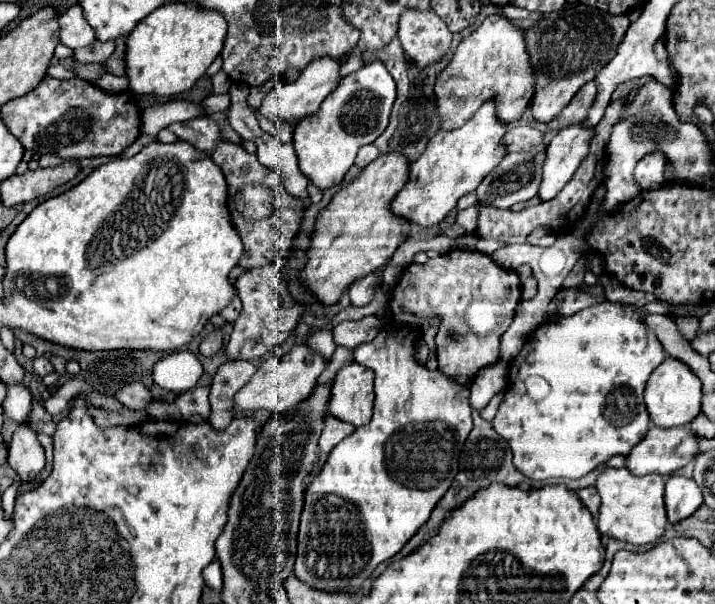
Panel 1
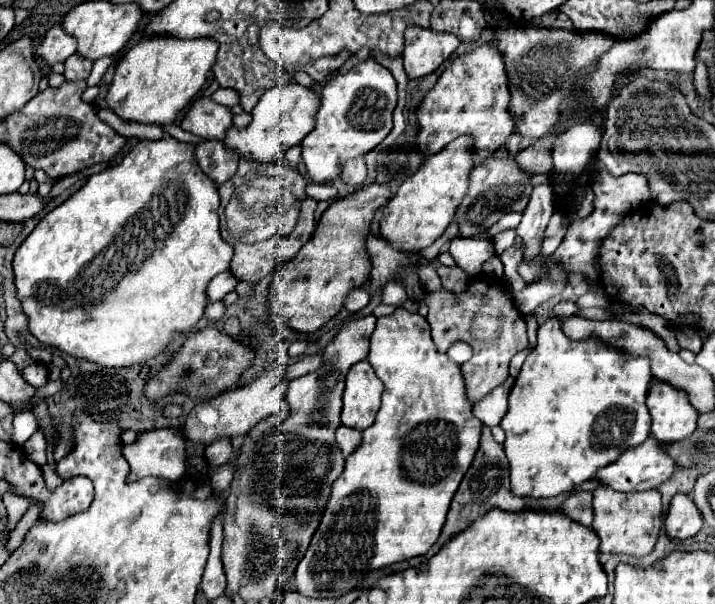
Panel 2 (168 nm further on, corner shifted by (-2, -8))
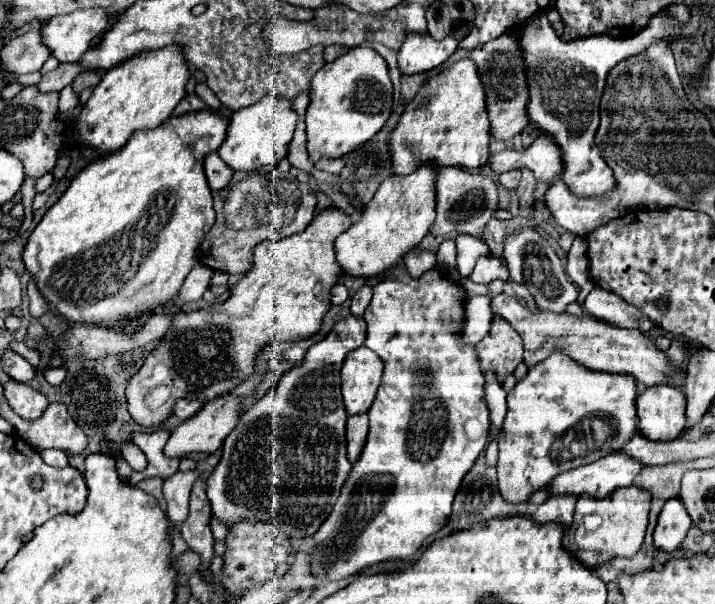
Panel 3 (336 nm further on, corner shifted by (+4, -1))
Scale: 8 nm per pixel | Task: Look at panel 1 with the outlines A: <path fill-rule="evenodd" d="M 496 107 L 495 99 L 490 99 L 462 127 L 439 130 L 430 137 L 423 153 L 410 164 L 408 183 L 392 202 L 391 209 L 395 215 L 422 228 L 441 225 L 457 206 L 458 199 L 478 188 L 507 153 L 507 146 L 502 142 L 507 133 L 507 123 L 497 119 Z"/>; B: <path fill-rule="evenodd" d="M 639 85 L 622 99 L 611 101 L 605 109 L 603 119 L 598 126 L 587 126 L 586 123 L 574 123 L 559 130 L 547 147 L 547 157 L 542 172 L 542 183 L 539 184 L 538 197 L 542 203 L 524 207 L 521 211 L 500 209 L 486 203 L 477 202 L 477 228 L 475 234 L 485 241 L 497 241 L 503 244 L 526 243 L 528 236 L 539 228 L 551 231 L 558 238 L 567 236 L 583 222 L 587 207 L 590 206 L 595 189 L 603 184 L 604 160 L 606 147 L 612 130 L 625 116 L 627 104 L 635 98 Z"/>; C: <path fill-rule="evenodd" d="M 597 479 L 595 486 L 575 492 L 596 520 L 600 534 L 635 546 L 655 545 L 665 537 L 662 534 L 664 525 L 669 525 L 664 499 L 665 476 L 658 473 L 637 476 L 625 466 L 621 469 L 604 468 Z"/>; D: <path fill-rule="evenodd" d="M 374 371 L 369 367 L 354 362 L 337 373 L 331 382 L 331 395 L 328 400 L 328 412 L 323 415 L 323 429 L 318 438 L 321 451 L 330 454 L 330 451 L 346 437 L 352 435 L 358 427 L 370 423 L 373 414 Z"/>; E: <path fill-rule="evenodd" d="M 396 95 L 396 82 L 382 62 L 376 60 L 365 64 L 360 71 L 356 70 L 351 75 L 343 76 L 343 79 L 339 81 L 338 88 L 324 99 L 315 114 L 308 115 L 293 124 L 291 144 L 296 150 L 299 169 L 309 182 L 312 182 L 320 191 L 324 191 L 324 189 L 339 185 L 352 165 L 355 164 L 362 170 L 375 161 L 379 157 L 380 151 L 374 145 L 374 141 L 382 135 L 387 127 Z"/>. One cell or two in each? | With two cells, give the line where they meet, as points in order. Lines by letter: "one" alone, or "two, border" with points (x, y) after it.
A: one
B: two, border (595, 126), (588, 154), (563, 187), (547, 201), (542, 202)
C: two, border (595, 485), (600, 499), (596, 520)
D: two, border (328, 412), (343, 420), (357, 427)
E: two, border (373, 143), (364, 144), (358, 150), (354, 159), (355, 163)

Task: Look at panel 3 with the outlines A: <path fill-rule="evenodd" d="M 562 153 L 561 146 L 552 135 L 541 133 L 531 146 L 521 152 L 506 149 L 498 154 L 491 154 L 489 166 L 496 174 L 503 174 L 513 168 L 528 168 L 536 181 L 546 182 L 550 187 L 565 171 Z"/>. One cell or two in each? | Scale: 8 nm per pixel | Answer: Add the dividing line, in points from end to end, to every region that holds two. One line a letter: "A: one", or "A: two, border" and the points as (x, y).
A: one

